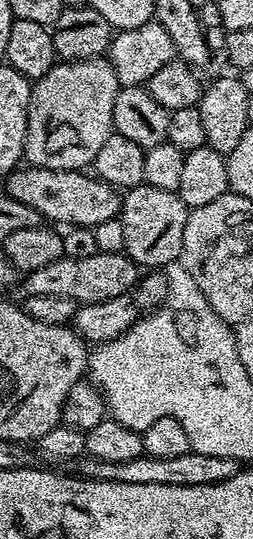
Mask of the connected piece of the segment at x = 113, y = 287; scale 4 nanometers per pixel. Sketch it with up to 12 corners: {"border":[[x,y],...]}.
{"border":[[123,252],[63,255],[19,281],[21,297],[77,305],[129,291],[141,275]]}

